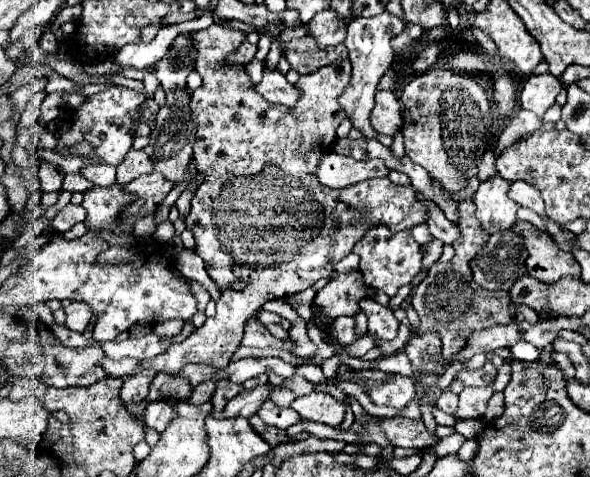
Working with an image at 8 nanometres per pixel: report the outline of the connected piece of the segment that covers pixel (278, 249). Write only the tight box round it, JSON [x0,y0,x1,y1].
[139,23,429,373]

